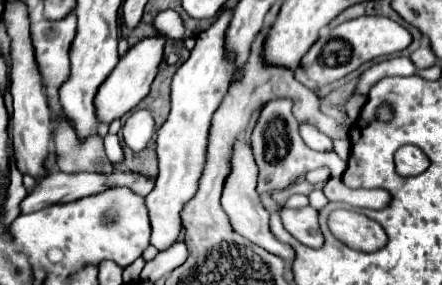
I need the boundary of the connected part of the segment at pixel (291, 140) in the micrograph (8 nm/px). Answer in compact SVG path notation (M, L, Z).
M271 100L271 102L267 102L261 116L259 116L259 122L253 130L251 142L253 142L253 156L255 156L255 162L257 162L257 168L259 168L259 192L283 190L293 180L297 180L299 176L305 176L307 172L321 166L331 168L331 177L341 178L341 175L345 172L347 164L335 152L325 154L325 152L307 148L307 144L299 136L299 122L295 120L291 108L293 108L291 100Z

